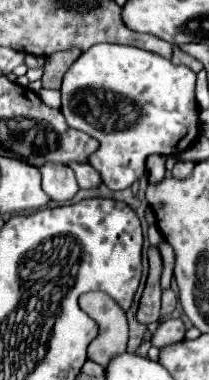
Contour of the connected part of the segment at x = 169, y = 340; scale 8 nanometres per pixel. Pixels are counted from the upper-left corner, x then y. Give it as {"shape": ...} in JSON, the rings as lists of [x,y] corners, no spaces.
{"shape":[[[167,318],[161,322],[161,326],[157,328],[157,332],[153,334],[151,342],[153,346],[157,348],[163,348],[163,346],[169,346],[169,344],[175,344],[175,342],[181,342],[185,336],[185,326],[179,318]]]}

